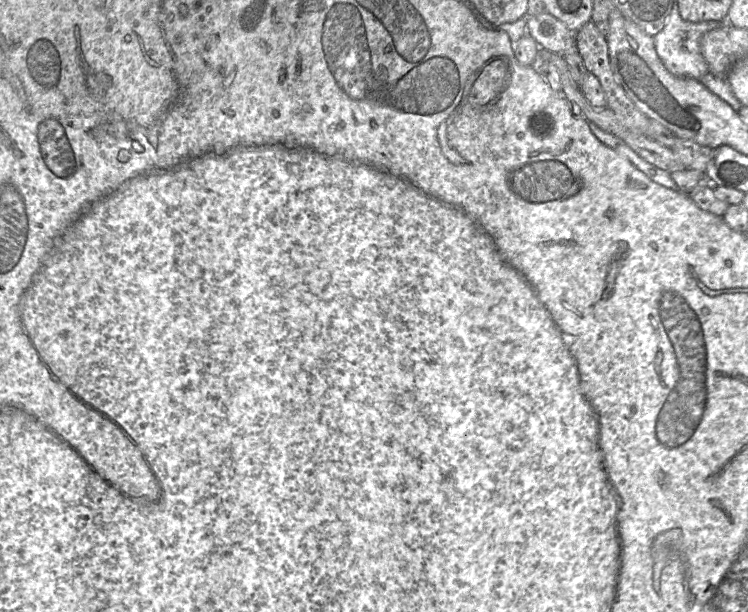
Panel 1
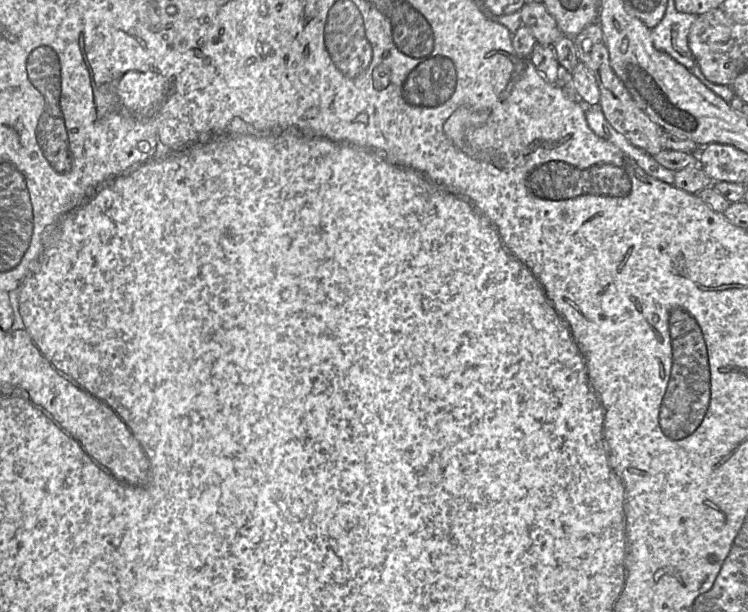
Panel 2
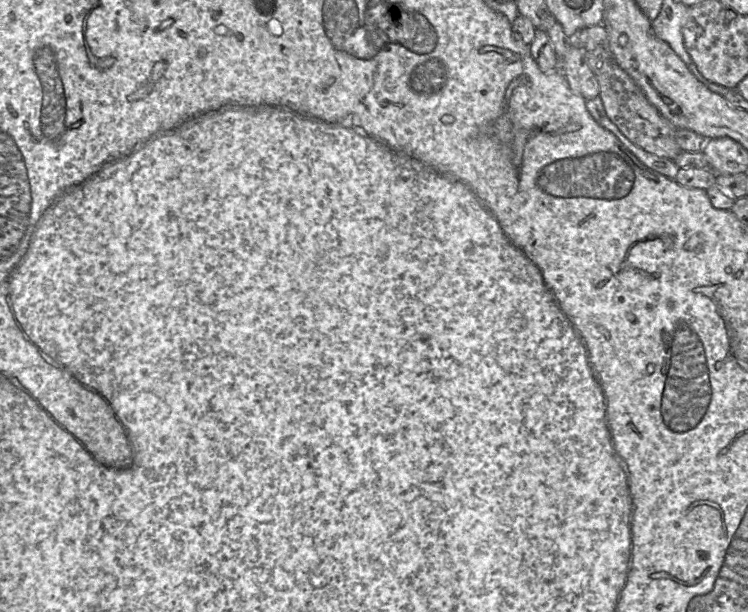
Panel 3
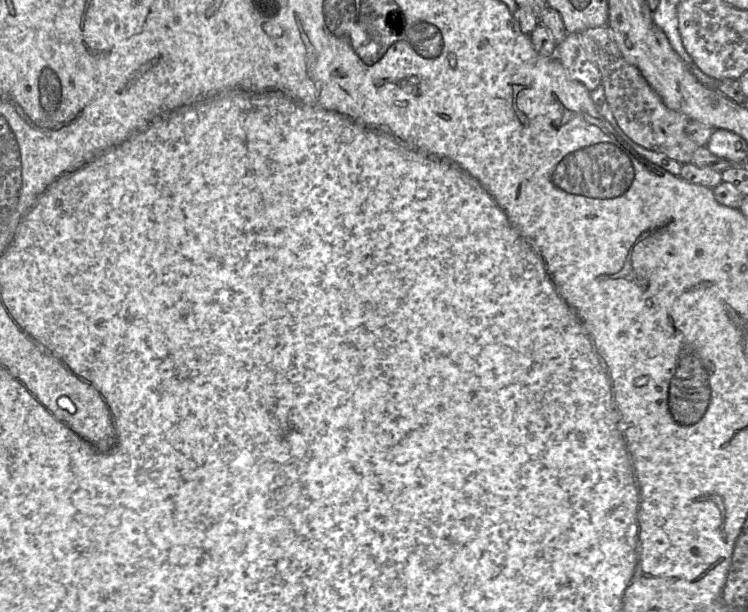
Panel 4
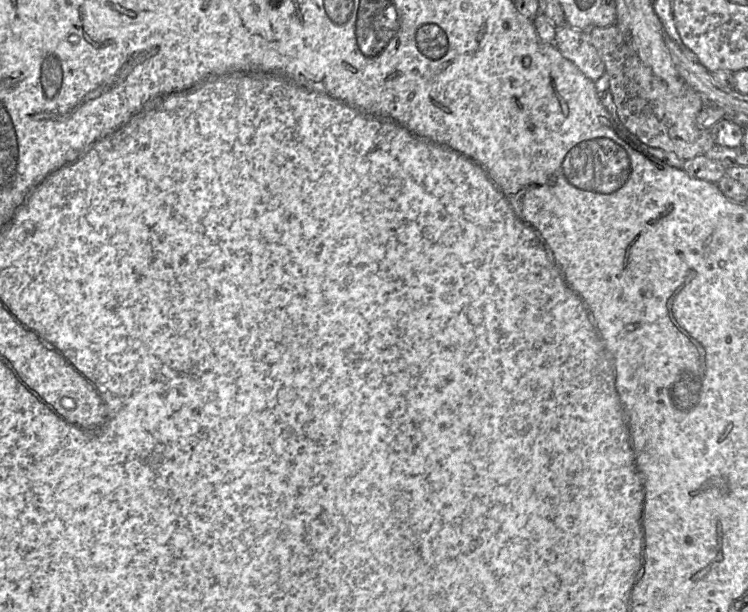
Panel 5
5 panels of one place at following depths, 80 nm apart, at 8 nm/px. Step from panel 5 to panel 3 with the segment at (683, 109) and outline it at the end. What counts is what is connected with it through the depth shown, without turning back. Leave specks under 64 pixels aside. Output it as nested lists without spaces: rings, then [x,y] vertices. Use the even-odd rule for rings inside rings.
[[[603,24],[583,28],[574,41],[598,80],[599,96],[608,118],[638,147],[659,157],[674,160],[682,152],[675,140],[677,128],[660,114],[633,79],[619,66],[611,51],[608,33]]]

